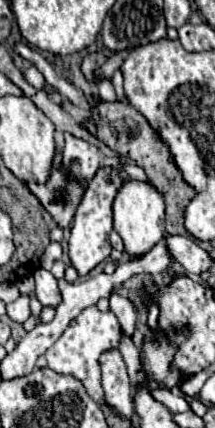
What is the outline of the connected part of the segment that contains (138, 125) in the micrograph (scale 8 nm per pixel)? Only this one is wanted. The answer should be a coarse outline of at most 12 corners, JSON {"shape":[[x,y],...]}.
{"shape":[[128,102],[94,110],[98,138],[132,158],[166,200],[166,232],[188,236],[190,186]]}

